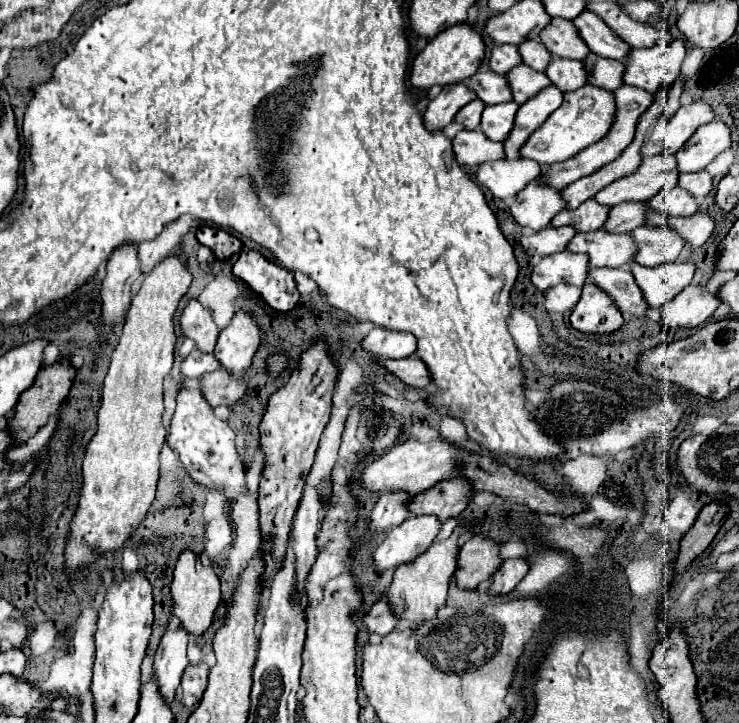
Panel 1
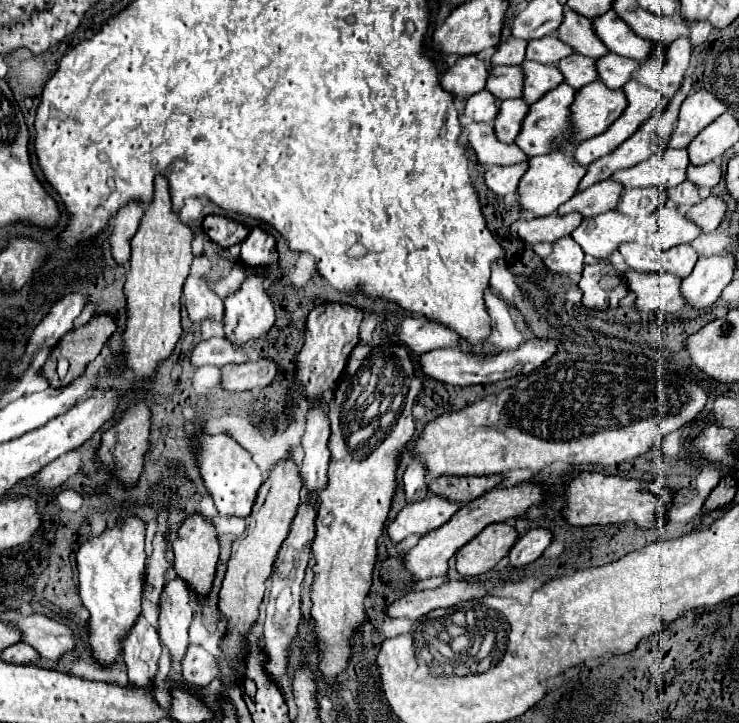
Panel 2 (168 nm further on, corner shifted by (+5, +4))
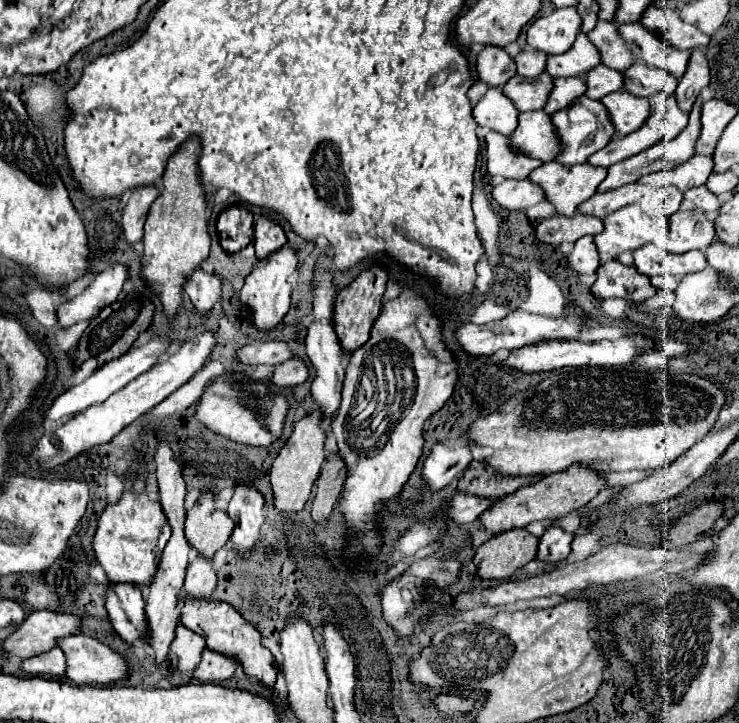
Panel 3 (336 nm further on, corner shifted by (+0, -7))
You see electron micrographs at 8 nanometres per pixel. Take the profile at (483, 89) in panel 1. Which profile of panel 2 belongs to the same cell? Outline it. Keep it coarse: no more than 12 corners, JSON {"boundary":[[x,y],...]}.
{"boundary":[[492,66],[486,90],[496,98],[520,98],[520,66]]}

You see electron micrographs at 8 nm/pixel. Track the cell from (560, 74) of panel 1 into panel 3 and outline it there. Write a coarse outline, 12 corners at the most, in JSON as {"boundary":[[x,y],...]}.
{"boundary":[[599,65],[585,73],[585,95],[601,99],[623,87],[623,73]]}

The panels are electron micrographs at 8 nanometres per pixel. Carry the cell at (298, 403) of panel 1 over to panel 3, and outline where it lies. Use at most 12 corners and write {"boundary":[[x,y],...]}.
{"boundary":[[363,271],[335,297],[333,327],[343,353],[369,339],[387,271]]}

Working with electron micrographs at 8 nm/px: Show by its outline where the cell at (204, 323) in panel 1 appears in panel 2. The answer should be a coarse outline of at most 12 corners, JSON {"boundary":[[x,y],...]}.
{"boundary":[[186,278],[184,304],[192,322],[224,316],[224,302],[206,278]]}

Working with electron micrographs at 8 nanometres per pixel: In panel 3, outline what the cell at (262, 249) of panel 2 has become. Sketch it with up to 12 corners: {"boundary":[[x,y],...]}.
{"boundary":[[261,217],[253,237],[257,259],[287,243],[277,223]]}

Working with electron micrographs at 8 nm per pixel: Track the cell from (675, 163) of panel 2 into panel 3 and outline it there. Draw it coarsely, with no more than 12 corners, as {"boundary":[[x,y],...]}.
{"boundary":[[693,155],[673,171],[639,179],[655,187],[675,185],[681,193],[703,185],[711,157]]}

